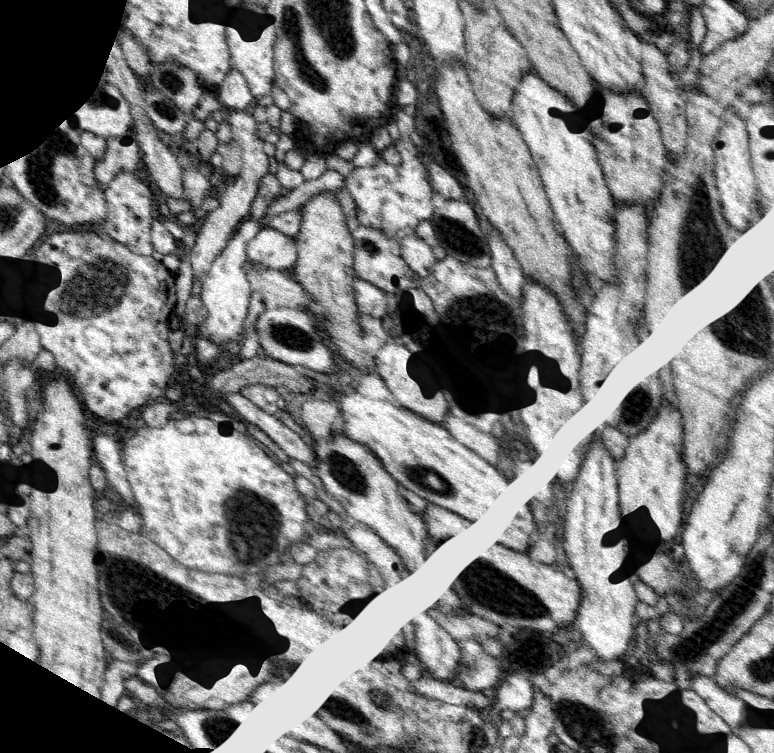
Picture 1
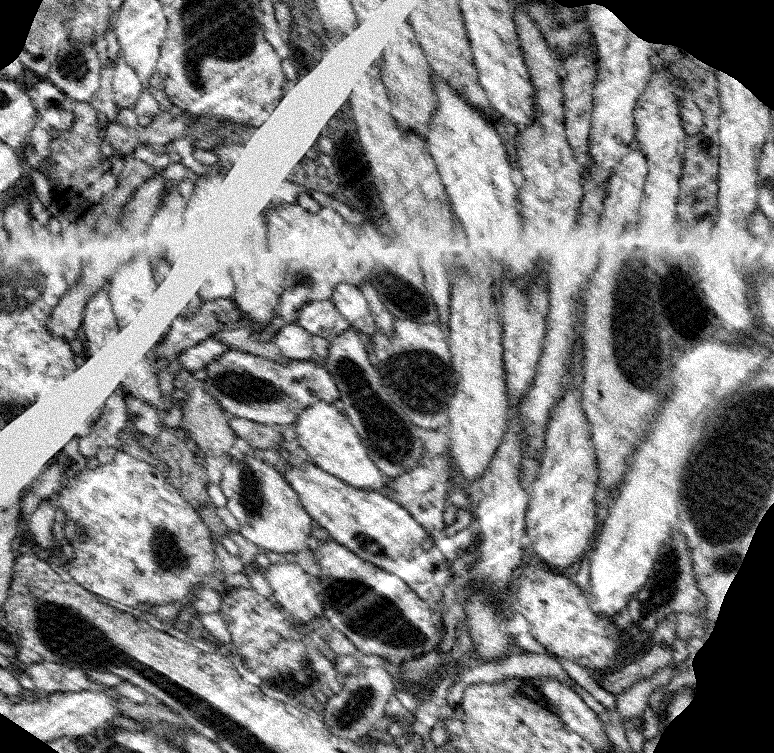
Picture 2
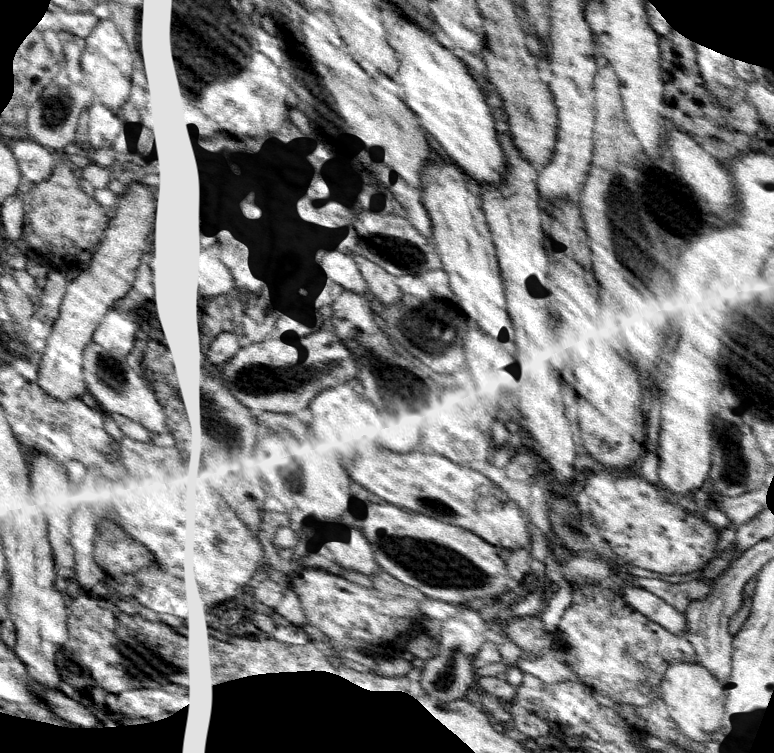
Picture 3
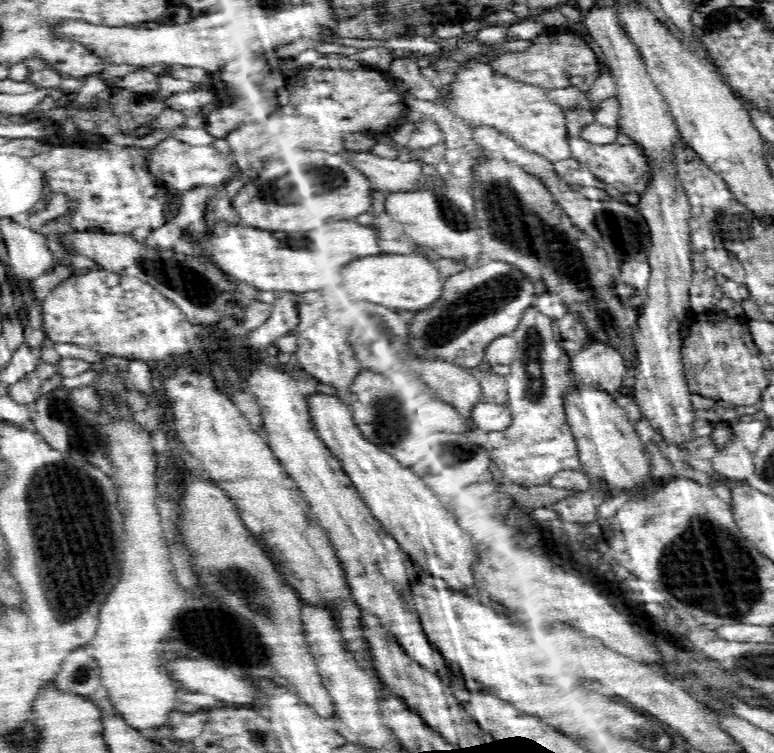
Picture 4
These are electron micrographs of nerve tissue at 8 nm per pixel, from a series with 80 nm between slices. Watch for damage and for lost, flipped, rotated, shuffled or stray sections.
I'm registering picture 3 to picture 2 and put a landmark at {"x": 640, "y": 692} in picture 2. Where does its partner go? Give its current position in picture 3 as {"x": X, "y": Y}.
{"x": 730, "y": 584}

